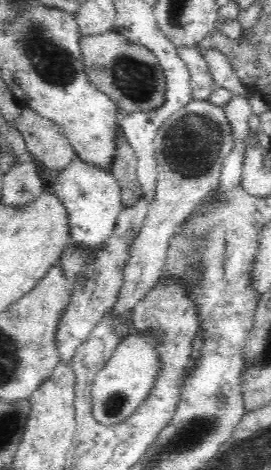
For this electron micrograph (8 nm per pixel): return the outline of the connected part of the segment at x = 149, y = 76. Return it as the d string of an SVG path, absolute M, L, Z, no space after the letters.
M119 32L81 36L82 64L89 81L127 113L158 108L165 99L166 77L153 52Z

